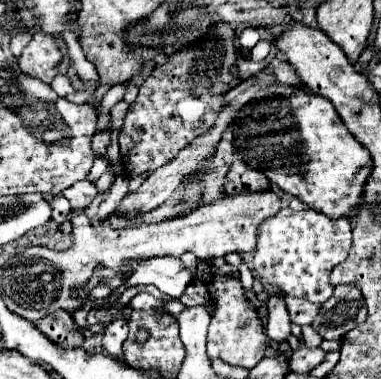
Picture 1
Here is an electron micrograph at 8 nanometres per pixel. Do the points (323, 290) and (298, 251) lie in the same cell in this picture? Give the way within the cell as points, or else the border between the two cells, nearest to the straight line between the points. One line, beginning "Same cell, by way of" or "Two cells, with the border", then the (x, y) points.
Same cell, by way of (314, 270)

